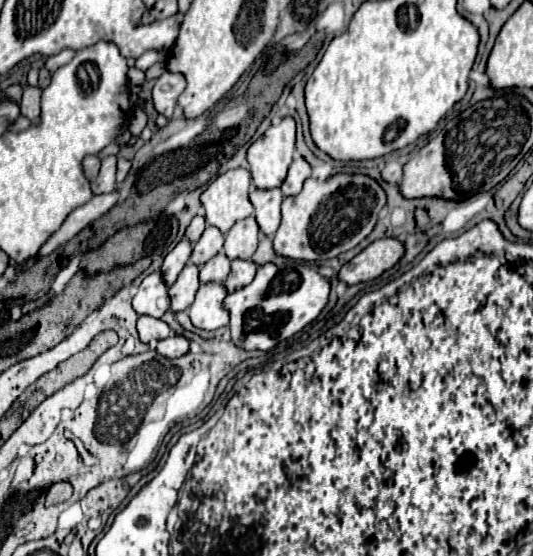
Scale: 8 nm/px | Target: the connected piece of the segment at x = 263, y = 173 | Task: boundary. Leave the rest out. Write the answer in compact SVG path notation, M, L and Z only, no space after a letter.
M285 117L279 125L271 125L249 149L251 177L259 189L279 187L293 161L295 151L295 119Z

